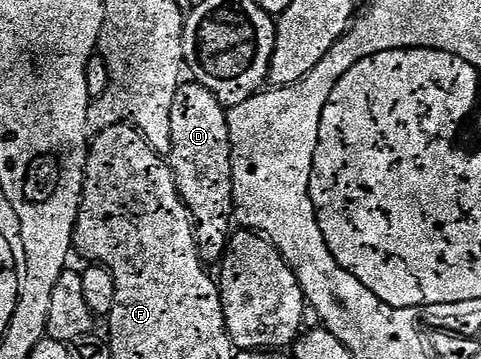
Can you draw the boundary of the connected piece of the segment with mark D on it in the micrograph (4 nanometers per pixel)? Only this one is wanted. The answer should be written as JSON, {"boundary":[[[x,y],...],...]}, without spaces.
{"boundary":[[[181,82],[169,100],[166,132],[170,153],[166,158],[166,177],[175,196],[182,202],[187,220],[189,217],[194,224],[202,225],[198,235],[202,239],[208,238],[205,251],[210,257],[217,257],[227,245],[232,231],[232,222],[228,218],[229,174],[225,164],[226,111],[213,90],[202,83],[193,82]]]}

